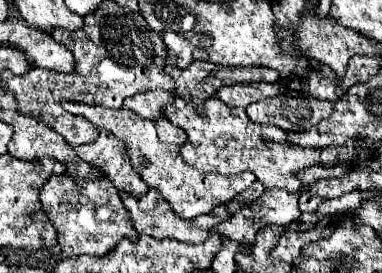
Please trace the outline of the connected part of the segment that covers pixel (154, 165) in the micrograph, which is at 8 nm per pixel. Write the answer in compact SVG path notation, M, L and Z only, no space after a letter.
M65 101L63 107L69 113L83 115L95 127L105 127L119 141L123 141L127 145L131 165L137 169L141 179L147 183L147 187L157 189L181 219L193 219L197 215L211 213L217 205L227 203L237 193L245 191L249 185L255 183L255 175L249 171L241 171L235 175L217 175L217 173L199 173L199 171L191 169L185 161L181 161L179 153L173 155L173 151L179 151L181 145L187 141L187 133L167 119L145 121L145 119L129 113L127 109L119 109L113 113L105 107L81 105L81 103L69 103L69 101Z

